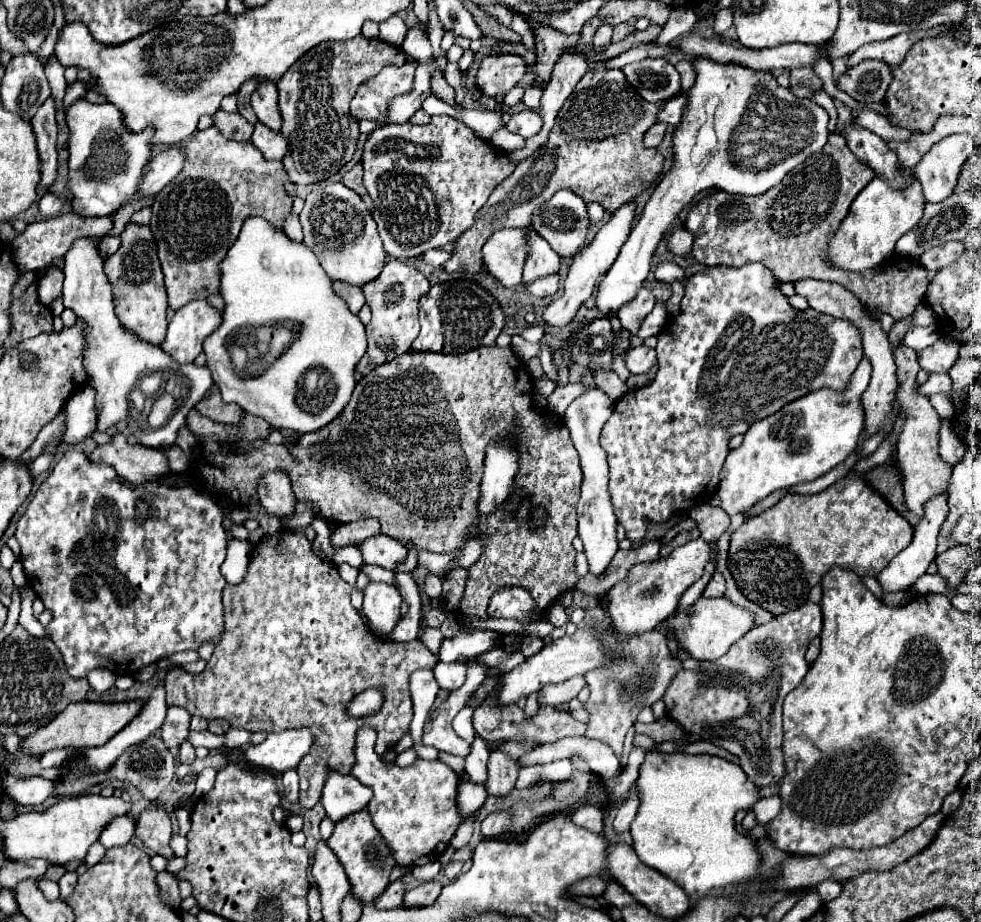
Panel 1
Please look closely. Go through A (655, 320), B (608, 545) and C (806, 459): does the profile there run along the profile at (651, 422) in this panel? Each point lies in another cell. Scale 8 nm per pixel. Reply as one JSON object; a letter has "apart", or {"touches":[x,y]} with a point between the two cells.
{"A":{"touches":[664,327]},"B":{"touches":[607,464]},"C":{"touches":[806,394]}}

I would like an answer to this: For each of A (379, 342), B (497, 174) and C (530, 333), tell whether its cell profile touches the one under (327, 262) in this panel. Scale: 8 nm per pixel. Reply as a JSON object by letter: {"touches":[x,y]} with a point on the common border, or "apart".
{"A":{"touches":[378,275]},"B":{"touches":[380,235]},"C":"apart"}

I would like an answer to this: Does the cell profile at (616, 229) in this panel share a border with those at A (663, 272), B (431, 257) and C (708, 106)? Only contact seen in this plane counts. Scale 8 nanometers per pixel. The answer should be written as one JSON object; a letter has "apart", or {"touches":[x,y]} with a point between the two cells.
{"A":"apart","B":"apart","C":{"touches":[614,260]}}

